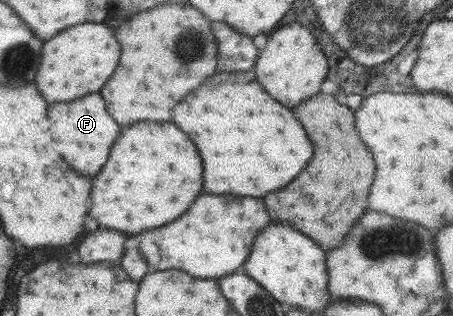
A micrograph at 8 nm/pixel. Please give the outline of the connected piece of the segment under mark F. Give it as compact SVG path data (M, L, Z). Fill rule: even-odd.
M98 93L94 95L86 95L80 97L72 103L58 103L48 107L48 121L52 123L56 135L62 133L66 135L66 139L58 141L58 153L60 157L80 175L90 177L96 175L98 169L104 165L104 161L108 159L108 149L114 143L114 139L120 135L120 127L110 119L110 115L104 109L104 101L100 99Z

